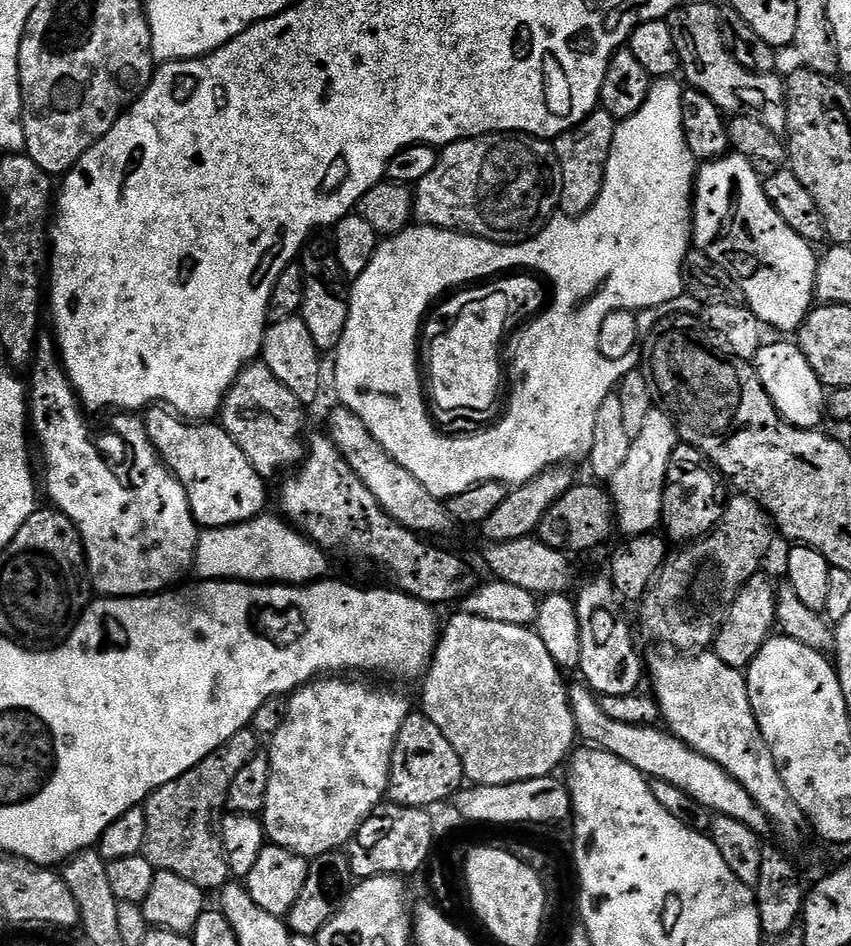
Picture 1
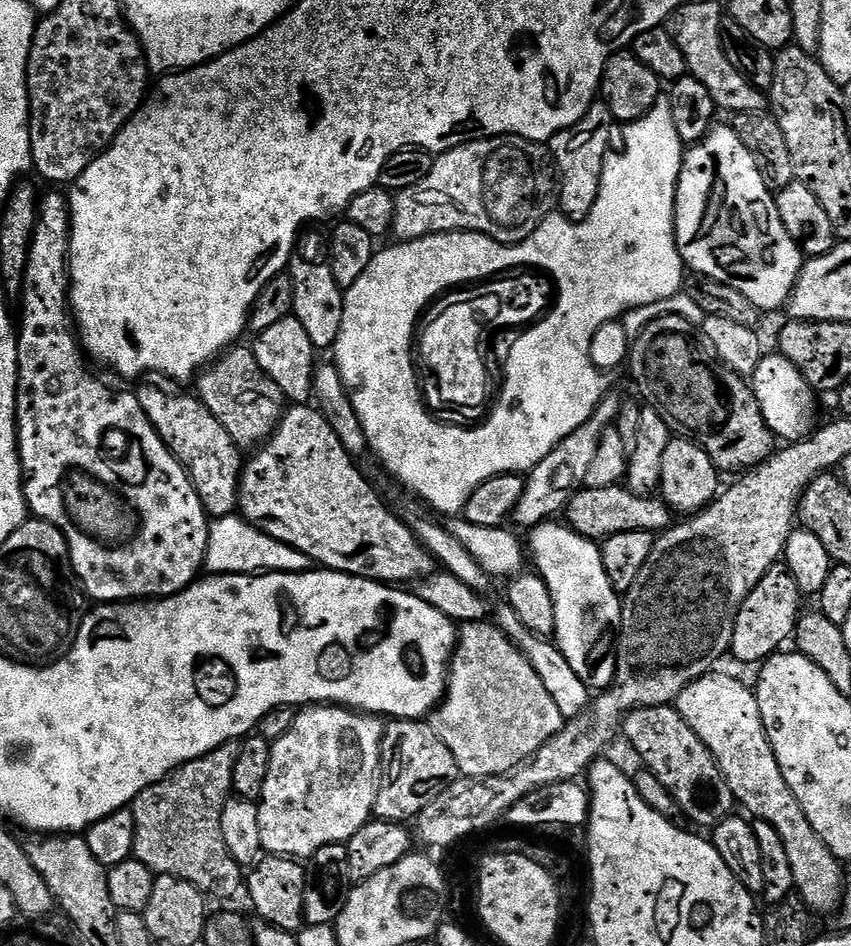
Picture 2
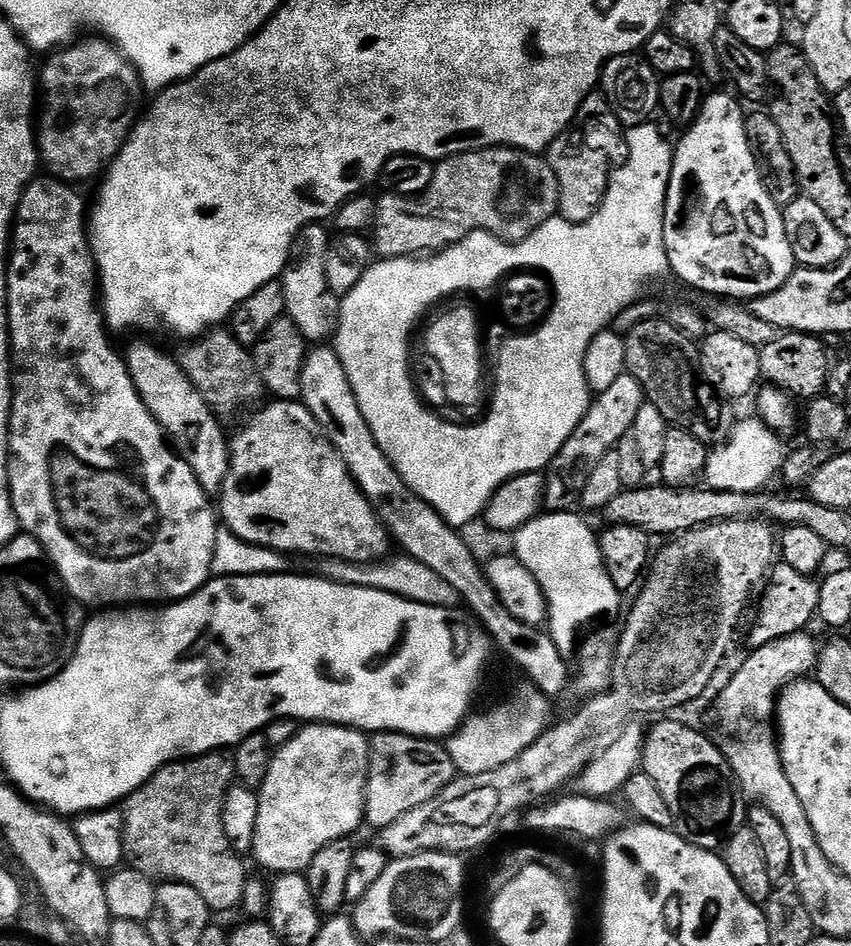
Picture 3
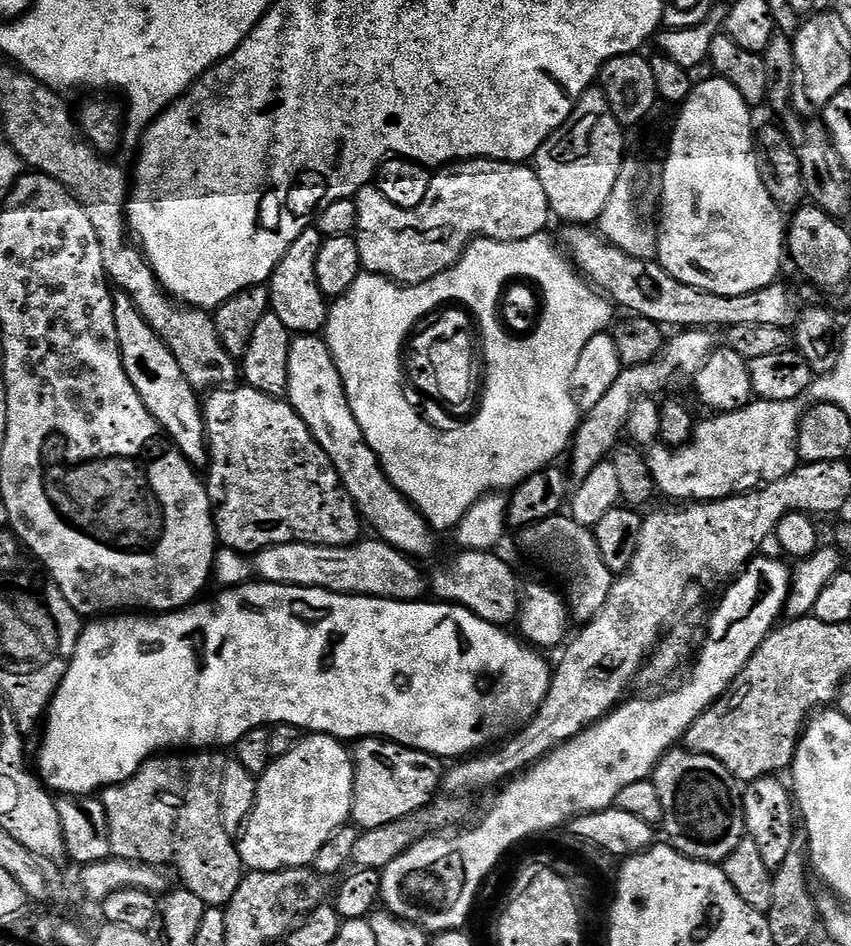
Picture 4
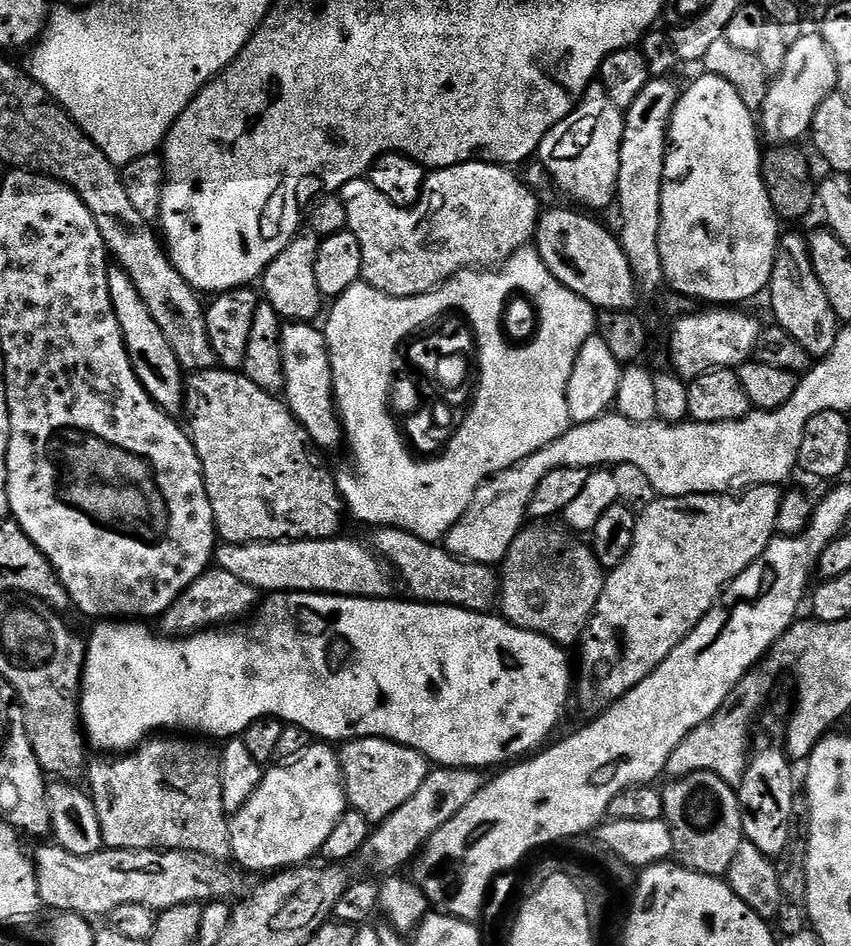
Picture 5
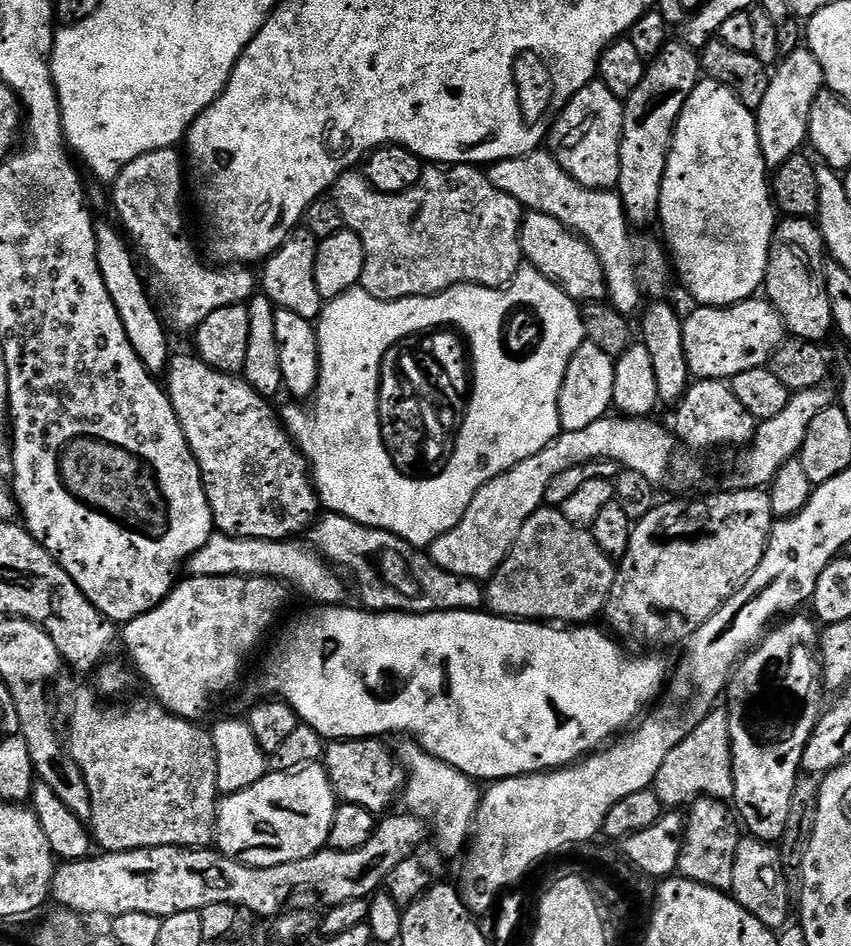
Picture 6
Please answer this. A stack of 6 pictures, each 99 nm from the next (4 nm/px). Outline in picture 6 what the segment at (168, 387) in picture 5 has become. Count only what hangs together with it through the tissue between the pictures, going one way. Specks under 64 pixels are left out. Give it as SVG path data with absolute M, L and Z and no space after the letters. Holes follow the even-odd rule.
M96 224L96 253L98 270L102 270L102 282L106 282L106 290L110 290L110 298L122 318L122 326L126 326L126 338L130 338L134 354L142 358L142 366L146 366L146 370L153 374L167 373L170 351L168 352L168 336L164 333L165 321L162 316L160 321L160 316L144 289L144 280L136 269L137 257L129 241L122 235L121 229L113 224Z

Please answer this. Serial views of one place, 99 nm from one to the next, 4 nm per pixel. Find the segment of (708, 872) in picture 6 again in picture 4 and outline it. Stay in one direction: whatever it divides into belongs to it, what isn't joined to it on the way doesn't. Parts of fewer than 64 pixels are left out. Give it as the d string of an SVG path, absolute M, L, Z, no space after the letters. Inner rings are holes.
M677 746L656 763L656 771L650 779L658 786L662 798L662 828L668 831L667 843L682 855L707 864L723 865L724 860L734 854L738 842L745 840L744 788L718 758Z

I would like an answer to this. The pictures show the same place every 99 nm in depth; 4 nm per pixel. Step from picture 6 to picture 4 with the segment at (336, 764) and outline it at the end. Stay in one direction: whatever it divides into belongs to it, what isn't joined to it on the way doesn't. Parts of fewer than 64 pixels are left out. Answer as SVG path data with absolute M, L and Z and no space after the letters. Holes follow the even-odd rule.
M365 738L359 741L352 752L352 763L356 766L356 774L351 819L355 827L361 830L386 826L390 822L398 822L425 811L437 799L436 791L441 791L446 771L445 761L441 757L383 738Z

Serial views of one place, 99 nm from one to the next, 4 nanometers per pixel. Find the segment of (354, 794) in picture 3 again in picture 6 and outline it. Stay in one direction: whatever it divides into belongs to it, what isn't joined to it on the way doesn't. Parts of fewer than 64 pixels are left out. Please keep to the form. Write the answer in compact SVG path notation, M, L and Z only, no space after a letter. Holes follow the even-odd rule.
M317 762L297 768L295 772L269 771L268 775L254 782L254 786L232 796L224 796L219 801L214 844L223 856L255 868L282 866L282 862L298 862L298 858L310 858L310 854L327 845L337 807L336 791L332 789L323 763Z

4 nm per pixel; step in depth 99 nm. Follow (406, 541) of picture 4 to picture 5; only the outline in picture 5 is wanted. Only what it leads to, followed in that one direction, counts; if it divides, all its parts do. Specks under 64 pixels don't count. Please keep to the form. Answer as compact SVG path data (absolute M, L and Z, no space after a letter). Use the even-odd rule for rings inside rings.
M288 322L280 329L282 338L282 366L286 374L286 382L282 393L288 408L296 415L296 421L308 431L308 439L317 449L336 448L345 439L339 411L336 407L336 391L332 377L332 363L328 353L328 340L323 331L312 322Z

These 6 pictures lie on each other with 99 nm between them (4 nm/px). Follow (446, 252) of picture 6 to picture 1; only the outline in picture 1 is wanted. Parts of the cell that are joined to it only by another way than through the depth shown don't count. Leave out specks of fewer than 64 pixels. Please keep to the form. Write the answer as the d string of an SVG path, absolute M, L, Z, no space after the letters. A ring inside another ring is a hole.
M493 132L487 136L477 136L467 140L456 140L453 144L443 145L442 151L436 157L434 170L426 174L414 186L412 210L415 219L421 225L430 228L447 228L449 232L463 232L469 236L477 236L483 240L493 240L495 244L520 244L524 240L531 240L553 216L557 215L562 194L562 170L558 166L555 147L547 139L539 136L525 136L523 134L505 134Z

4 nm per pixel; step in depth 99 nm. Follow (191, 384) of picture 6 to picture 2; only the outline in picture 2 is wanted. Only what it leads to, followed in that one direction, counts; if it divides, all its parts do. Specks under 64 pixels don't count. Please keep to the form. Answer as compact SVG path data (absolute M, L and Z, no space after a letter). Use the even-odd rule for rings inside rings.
M297 404L289 409L281 415L275 432L243 465L238 501L242 519L270 538L306 554L313 565L329 572L345 572L389 586L408 586L433 575L432 556L417 540L415 531L388 512L371 482L356 469L357 461L344 449L338 434L334 434L334 426L330 426L319 407Z

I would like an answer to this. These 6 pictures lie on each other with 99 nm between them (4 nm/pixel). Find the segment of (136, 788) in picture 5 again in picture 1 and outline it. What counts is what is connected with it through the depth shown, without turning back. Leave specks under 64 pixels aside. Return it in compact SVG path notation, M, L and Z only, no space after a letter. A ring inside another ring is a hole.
M245 730L234 734L218 750L214 750L198 766L186 770L174 782L166 782L158 791L151 792L142 807L146 814L146 840L142 853L161 872L178 874L186 882L205 890L219 890L229 883L230 873L226 850L222 846L220 831L228 807L230 782L234 774L258 754L258 737Z

